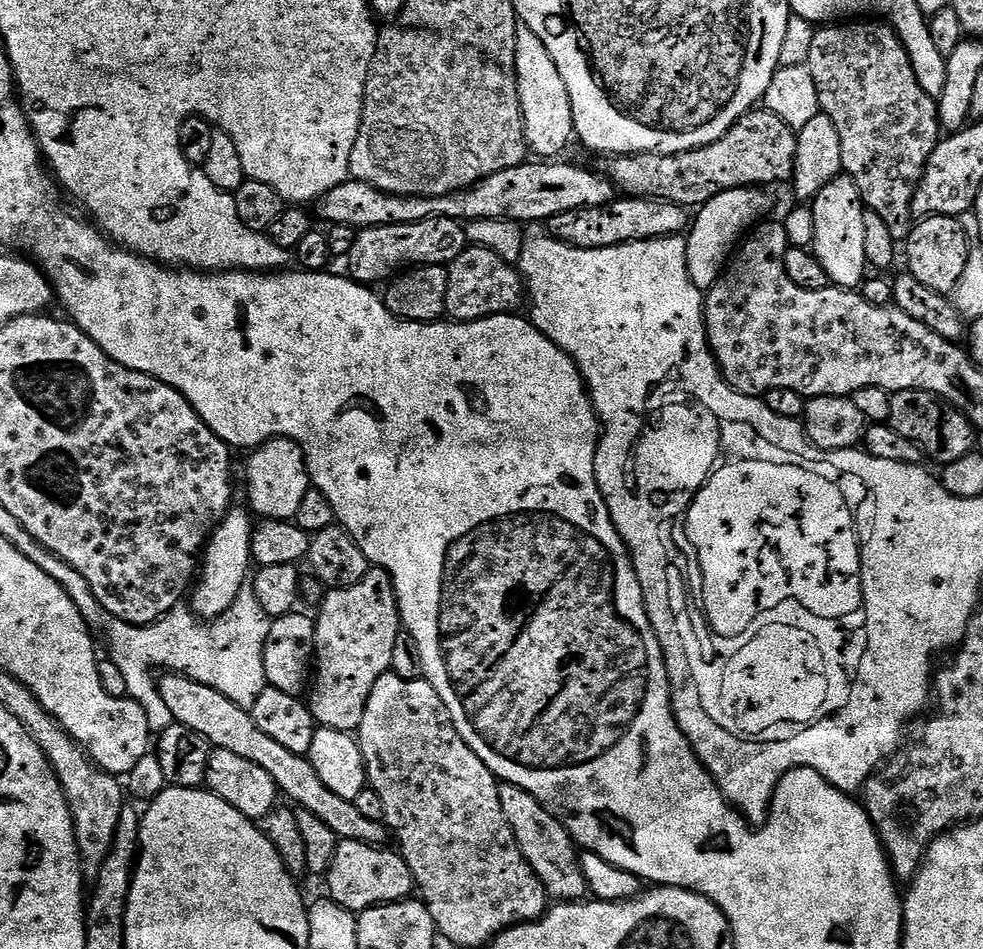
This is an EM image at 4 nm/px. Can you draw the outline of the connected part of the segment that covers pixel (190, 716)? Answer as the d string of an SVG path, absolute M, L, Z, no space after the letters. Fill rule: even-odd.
M165 671L159 677L158 685L162 700L166 702L175 723L190 726L190 730L202 734L202 738L211 742L213 749L230 750L233 754L254 762L254 766L262 766L262 770L266 770L266 774L274 778L277 789L283 795L285 792L296 808L305 808L310 810L310 814L322 818L322 822L326 822L326 826L330 826L330 830L334 830L340 840L380 846L387 841L384 839L389 839L390 833L381 821L364 817L355 802L338 798L334 790L326 787L326 782L318 778L318 770L314 770L307 756L293 754L286 750L286 746L274 742L274 738L269 738L263 730L258 730L258 722L254 722L249 709L238 706L230 698L226 698L226 694L178 672Z

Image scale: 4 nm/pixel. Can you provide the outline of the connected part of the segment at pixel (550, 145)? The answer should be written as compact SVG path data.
M523 26L516 30L516 81L529 153L536 158L559 157L556 155L574 140L570 94L566 94L566 82L562 82L562 74L558 74L550 50L542 46L542 38Z

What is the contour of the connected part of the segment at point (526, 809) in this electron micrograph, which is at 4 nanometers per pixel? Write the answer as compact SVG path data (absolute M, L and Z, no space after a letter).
M501 783L502 814L514 830L514 838L526 862L538 874L549 897L556 902L580 902L589 895L588 883L580 869L580 852L570 833L526 790L513 784Z

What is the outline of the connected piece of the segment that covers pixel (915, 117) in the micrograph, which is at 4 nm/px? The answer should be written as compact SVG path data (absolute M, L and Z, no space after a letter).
M833 22L817 27L807 66L818 90L821 113L834 122L842 142L843 175L858 186L865 209L886 222L886 230L890 230L893 238L898 242L907 241L914 223L912 198L930 154L934 154L942 139L937 97L926 94L926 90L918 86L914 66L910 66L910 58L898 34L883 22Z

